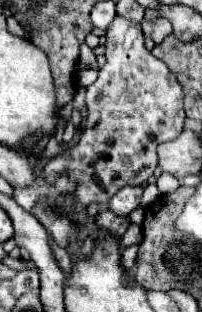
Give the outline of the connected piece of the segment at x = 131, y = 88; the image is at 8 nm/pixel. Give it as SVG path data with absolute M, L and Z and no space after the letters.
M118 16L106 30L106 66L100 68L96 82L90 84L86 92L88 92L86 94L88 118L86 118L86 130L78 146L52 158L44 170L48 180L54 180L60 172L68 172L68 176L78 182L76 198L82 204L108 202L120 188L146 184L148 178L154 174L154 170L158 168L158 156L156 156L158 144L174 140L182 132L186 118L182 106L184 94L180 82L176 80L176 76L172 76L168 66L146 50L140 24Z

